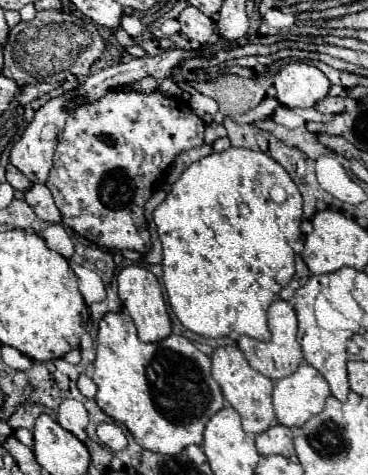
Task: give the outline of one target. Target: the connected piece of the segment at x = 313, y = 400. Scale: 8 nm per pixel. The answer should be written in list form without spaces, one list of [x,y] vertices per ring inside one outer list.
[[[301,362],[291,376],[275,382],[272,391],[275,420],[271,426],[275,422],[289,428],[301,426],[323,410],[329,394],[329,384],[319,370]]]

